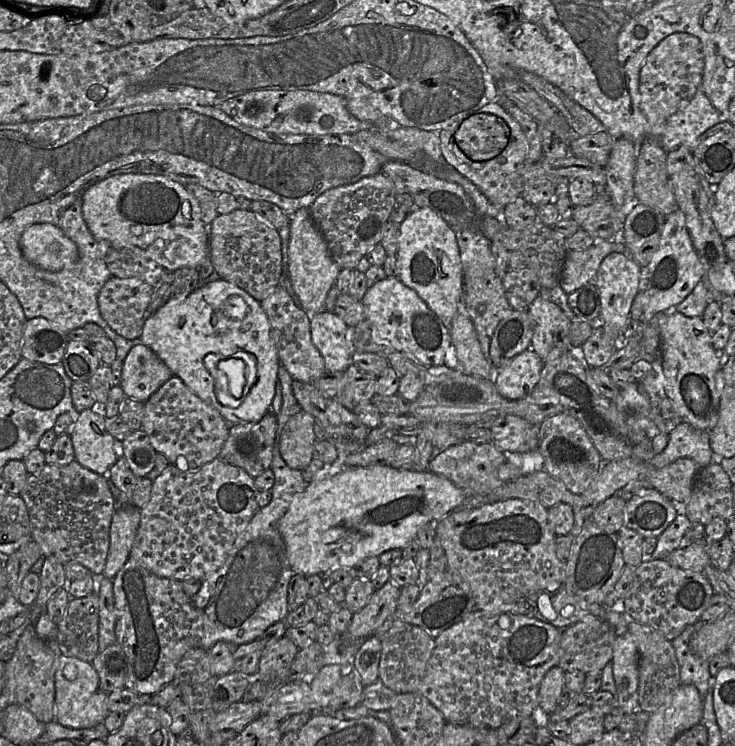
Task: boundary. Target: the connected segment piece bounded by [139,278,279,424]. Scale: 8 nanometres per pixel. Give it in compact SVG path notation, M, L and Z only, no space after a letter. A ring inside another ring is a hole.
M220 278L219 280L200 285L190 294L183 297L171 297L154 314L148 315L142 327L139 343L148 346L198 397L214 407L229 424L247 424L258 422L270 411L275 395L279 358L271 337L270 323L260 302L236 284ZM238 351L252 354L256 359L257 377L250 392L236 408L219 403L215 380L203 363L208 353L231 357Z

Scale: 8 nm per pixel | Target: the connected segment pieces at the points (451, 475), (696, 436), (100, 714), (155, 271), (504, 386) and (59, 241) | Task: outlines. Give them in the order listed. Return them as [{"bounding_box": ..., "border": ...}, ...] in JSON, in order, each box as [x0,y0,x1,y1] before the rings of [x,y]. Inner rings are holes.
[{"bounding_box":[428,441,507,495],"border":[[[464,441],[450,446],[433,457],[429,463],[428,470],[446,477],[458,488],[466,492],[467,495],[473,495],[491,492],[505,483],[497,477],[497,470],[506,460],[507,454],[493,443],[478,444]]]},{"bounding_box":[649,422,713,469],"border":[[[682,422],[669,434],[664,450],[655,455],[649,463],[655,468],[662,468],[678,459],[689,458],[702,469],[712,462],[713,454],[709,432]]]},{"bounding_box":[55,654,110,728],"border":[[[59,654],[55,670],[55,720],[68,728],[92,728],[110,713],[107,709],[108,693],[100,688],[99,677],[92,663]]]},{"bounding_box":[105,246,166,286],"border":[[[110,246],[105,262],[114,277],[134,277],[155,286],[166,270],[137,246]]]},{"bounding_box":[493,348,543,400],"border":[[[529,348],[497,371],[493,382],[501,396],[510,400],[519,400],[534,390],[540,380],[543,366],[543,360]]]},{"bounding_box":[19,223,78,272],"border":[[[38,223],[21,235],[19,246],[23,256],[37,267],[57,272],[71,267],[78,259],[78,249],[57,226]]]}]

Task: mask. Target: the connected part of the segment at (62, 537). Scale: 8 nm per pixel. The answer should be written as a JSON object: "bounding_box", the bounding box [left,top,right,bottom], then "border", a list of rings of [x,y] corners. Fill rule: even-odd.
{"bounding_box":[19,460,117,576],"border":[[[73,460],[65,466],[46,464],[43,469],[28,476],[26,485],[19,494],[25,502],[32,527],[32,540],[41,551],[42,557],[55,556],[63,565],[76,562],[93,575],[101,576],[110,544],[110,526],[117,508],[107,479]]]}

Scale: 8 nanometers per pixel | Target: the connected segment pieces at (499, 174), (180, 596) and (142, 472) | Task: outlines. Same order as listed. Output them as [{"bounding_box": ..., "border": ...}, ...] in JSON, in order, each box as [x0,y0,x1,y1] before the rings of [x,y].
[{"bounding_box":[439,101,528,210],"border":[[[497,101],[478,108],[476,112],[492,112],[503,119],[510,129],[510,138],[506,147],[496,157],[487,160],[475,160],[469,157],[458,145],[455,133],[464,119],[439,131],[442,154],[448,164],[473,182],[487,197],[491,204],[502,210],[508,203],[520,196],[524,187],[523,167],[527,160],[528,141],[518,122],[509,114],[506,108]]]},{"bounding_box":[112,558,202,696],"border":[[[131,558],[113,577],[112,582],[116,643],[122,647],[126,655],[124,688],[142,696],[152,696],[174,681],[176,666],[184,654],[190,649],[200,648],[202,630],[198,612],[192,598],[183,591],[181,581],[158,577]]]},{"bounding_box":[122,429,157,478],"border":[[[142,429],[131,431],[122,443],[123,455],[131,471],[138,478],[147,477],[155,467],[157,454],[147,433]]]}]

